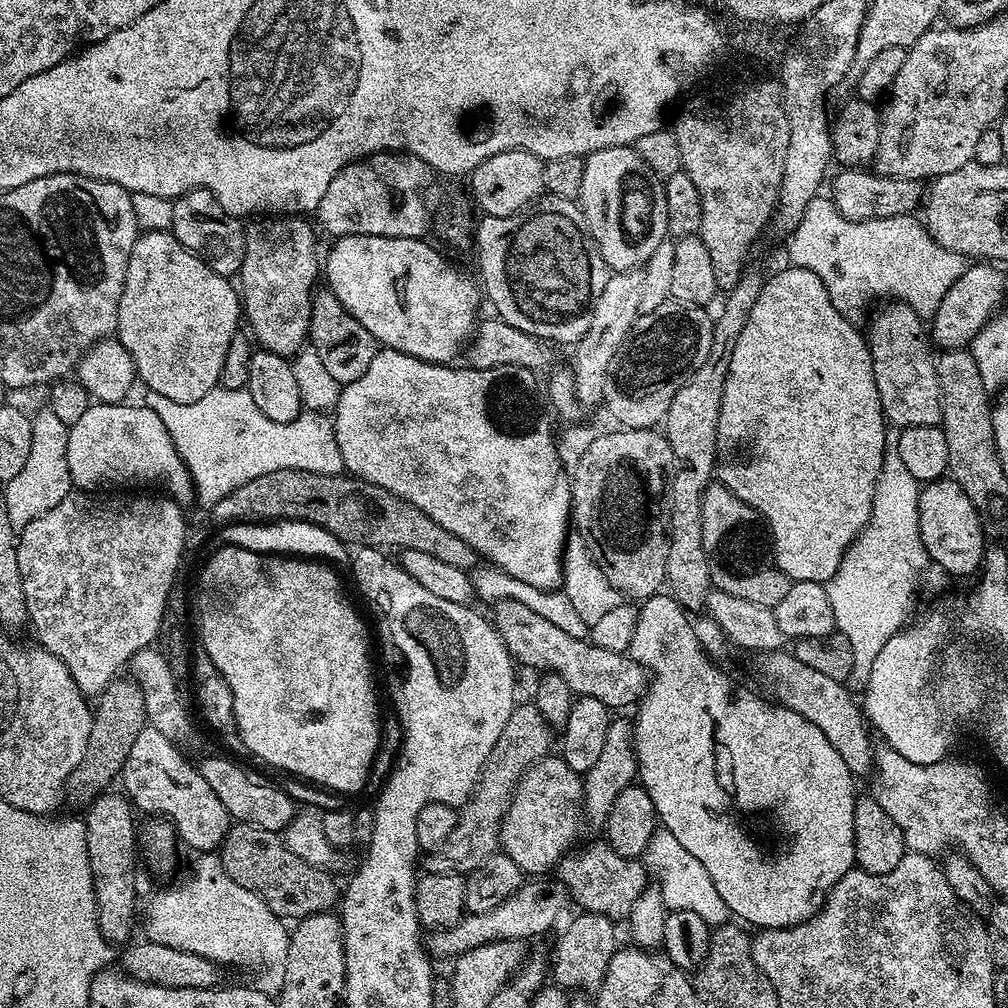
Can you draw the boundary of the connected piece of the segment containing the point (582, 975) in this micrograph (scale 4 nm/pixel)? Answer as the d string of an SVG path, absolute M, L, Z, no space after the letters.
M581 911L564 928L564 933L556 940L556 961L550 964L550 976L557 985L565 990L581 988L584 994L595 993L602 978L606 978L606 970L610 966L610 958L618 951L616 944L617 925L609 916L597 912Z

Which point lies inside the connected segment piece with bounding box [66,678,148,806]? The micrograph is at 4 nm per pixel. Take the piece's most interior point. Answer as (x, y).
(119, 715)

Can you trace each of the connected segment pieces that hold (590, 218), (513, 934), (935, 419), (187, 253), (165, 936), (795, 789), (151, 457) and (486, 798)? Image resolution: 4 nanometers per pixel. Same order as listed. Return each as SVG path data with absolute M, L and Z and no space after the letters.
M635 147L607 148L591 152L584 157L582 170L582 190L579 206L586 218L586 226L612 272L631 272L643 269L644 263L654 254L658 242L668 236L668 219L666 218L666 194L664 181L642 162Z
M532 878L506 902L494 906L494 910L486 910L475 914L465 914L460 921L449 928L437 928L427 937L426 947L433 957L449 956L455 958L466 954L466 950L474 950L474 946L486 946L499 940L531 941L531 936L540 936L548 932L556 924L556 919L570 904L570 893L555 878Z
M884 302L879 305L876 313L871 313L872 321L866 327L866 339L870 358L874 366L874 382L878 386L878 398L882 402L885 421L889 425L897 424L897 429L916 426L939 425L942 414L940 387L936 373L936 356L933 345L926 335L926 324L921 316L909 304Z
M171 231L166 232L140 232L134 242L134 250L130 250L130 262L126 266L126 282L122 286L122 298L118 302L118 318L116 319L115 335L118 337L120 344L126 346L130 358L136 367L136 374L139 383L149 392L157 392L166 398L171 398L173 402L198 402L210 389L217 387L220 383L222 374L222 362L226 362L226 349L230 346L230 338L238 335L236 328L242 324L242 301L237 288L229 277L218 274L210 270L210 266L200 256L196 256L178 238L173 236Z
M201 853L178 886L168 886L150 898L146 910L142 912L142 930L145 939L176 950L189 951L221 965L234 964L250 968L256 976L252 986L260 993L275 999L279 997L286 976L286 959L289 949L290 932L287 923L273 914L265 900L252 888L244 887L230 878L221 864L217 853Z
M660 594L655 597L656 612L652 612L646 616L646 622L641 622L636 628L636 633L632 639L632 647L630 654L641 666L645 668L650 677L648 689L644 692L644 699L639 701L638 707L635 709L636 720L634 719L634 735L636 738L636 761L640 767L638 773L638 783L641 788L646 790L646 794L650 794L650 802L654 802L654 810L656 811L656 819L670 834L674 834L674 838L678 838L678 842L690 854L694 854L694 858L698 858L698 862L702 866L706 866L706 874L714 881L714 886L718 890L718 894L722 894L722 902L726 902L729 913L737 921L743 922L745 925L753 924L753 929L762 928L792 928L796 924L806 922L816 911L823 905L824 900L828 897L828 892L833 886L840 881L842 874L846 874L851 870L856 862L856 851L854 850L854 806L858 799L858 791L856 792L857 781L854 779L850 766L846 766L846 762L842 758L842 754L838 754L838 750L834 750L834 746L830 746L826 734L822 734L822 730L818 730L818 726L814 726L814 722L806 722L806 718L802 718L802 714L798 714L794 710L790 710L782 703L775 699L769 698L767 695L759 696L756 692L751 692L748 688L743 688L736 680L731 680L714 661L708 657L708 652L704 649L704 644L700 641L700 636L696 633L694 625L688 621L689 613L684 609L675 596L671 594Z
M94 402L78 422L70 425L66 459L73 485L80 490L100 490L96 488L103 484L137 484L137 489L159 490L181 506L191 505L196 489L170 438L170 430L154 410L132 403Z
M517 703L506 722L506 730L502 730L498 742L494 742L494 750L490 750L486 763L478 774L476 787L473 788L468 803L459 809L454 830L450 830L450 838L446 838L442 846L423 857L423 871L459 876L473 872L482 866L482 862L486 862L486 858L497 855L500 848L500 823L516 793L518 782L529 764L549 755L551 748L548 747L551 744L553 747L553 729L542 718L535 703Z

